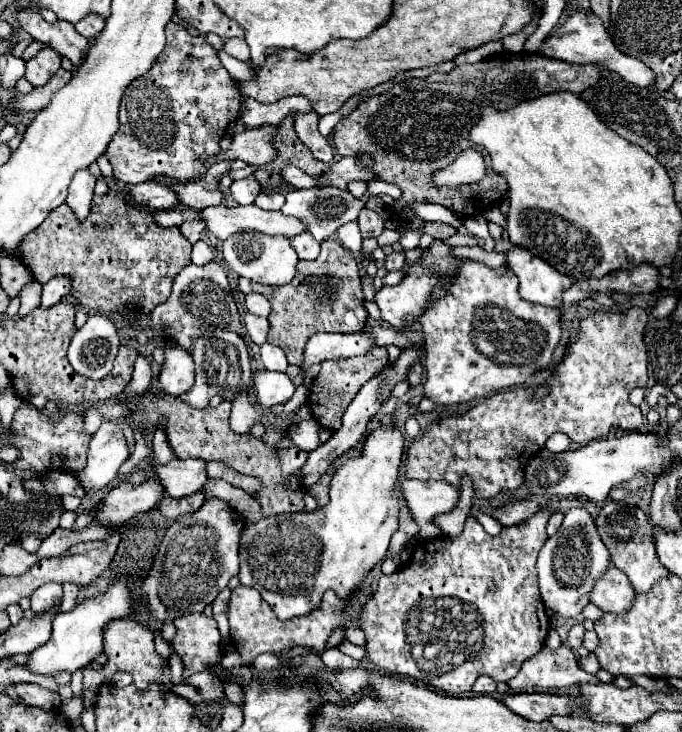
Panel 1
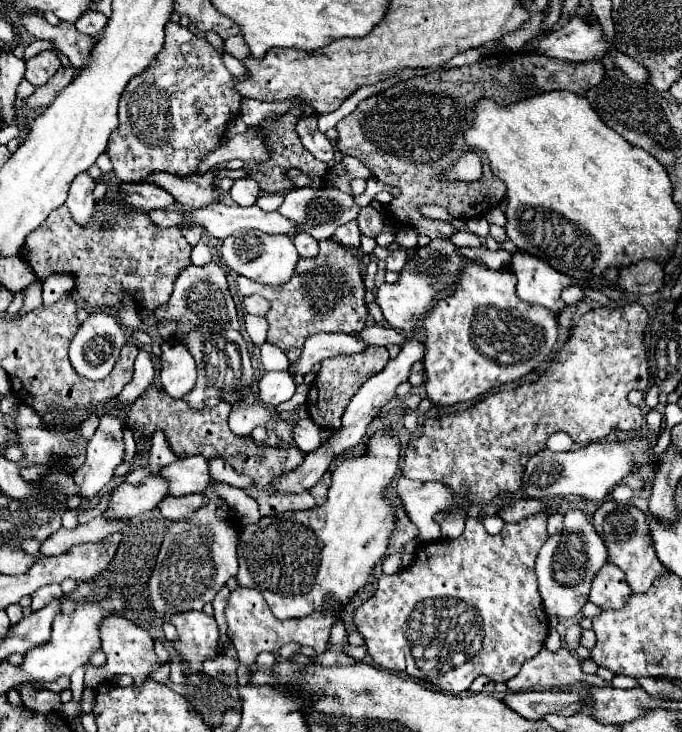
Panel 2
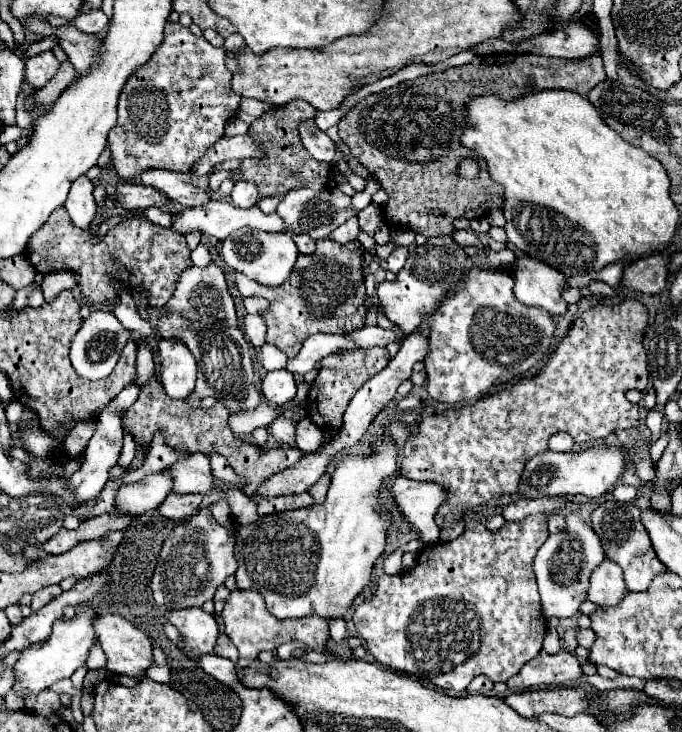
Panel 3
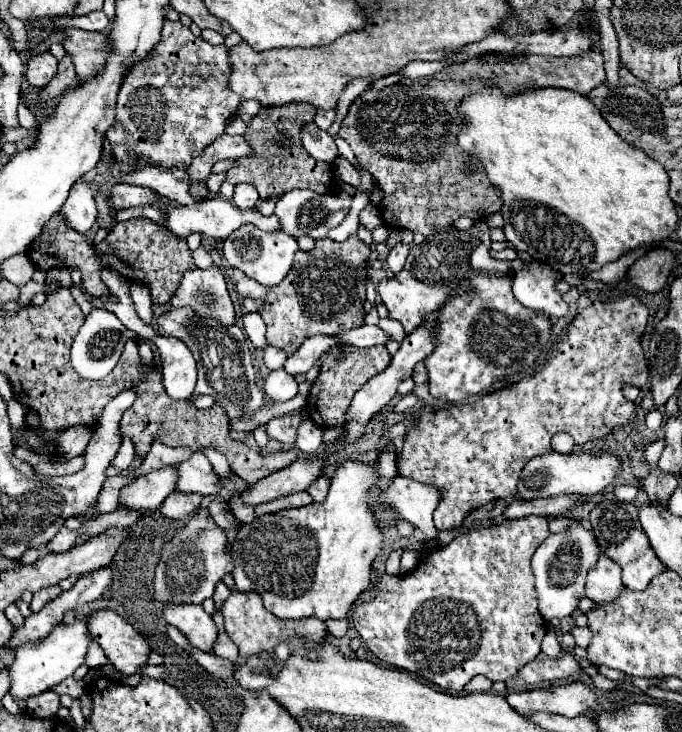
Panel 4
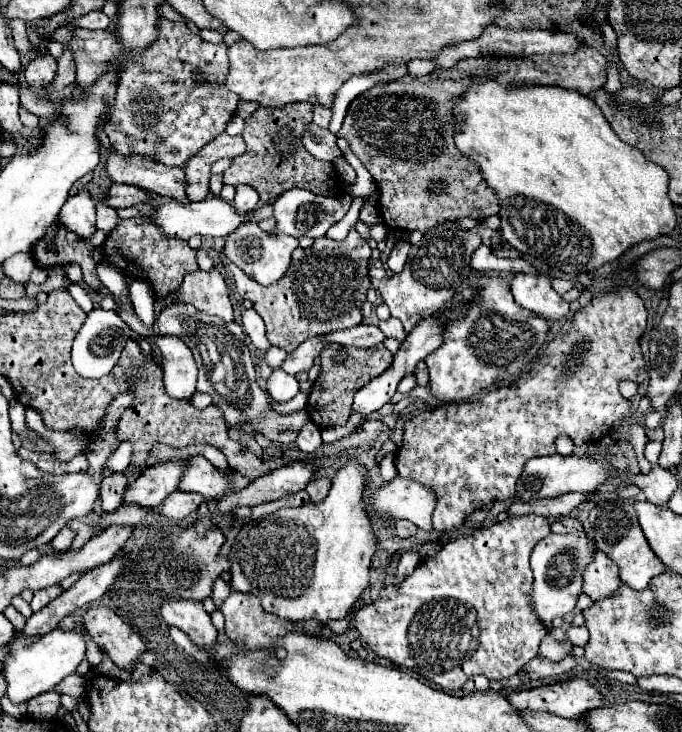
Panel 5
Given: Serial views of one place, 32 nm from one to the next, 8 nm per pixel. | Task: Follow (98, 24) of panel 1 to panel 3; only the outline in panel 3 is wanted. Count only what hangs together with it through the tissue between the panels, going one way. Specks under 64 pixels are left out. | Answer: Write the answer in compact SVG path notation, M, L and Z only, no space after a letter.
M94 10L94 12L88 12L88 14L80 14L74 20L68 20L66 24L72 24L78 30L88 32L88 34L104 34L106 28L108 28L108 24L110 24L110 20L106 18L104 12Z

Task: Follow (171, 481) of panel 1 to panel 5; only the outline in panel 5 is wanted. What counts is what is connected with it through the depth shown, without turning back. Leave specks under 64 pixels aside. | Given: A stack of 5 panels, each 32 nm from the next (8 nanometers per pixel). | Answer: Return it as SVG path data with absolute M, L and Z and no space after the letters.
M192 456L188 462L188 472L180 480L180 490L198 492L206 498L218 500L232 486L232 470L218 470L204 456Z

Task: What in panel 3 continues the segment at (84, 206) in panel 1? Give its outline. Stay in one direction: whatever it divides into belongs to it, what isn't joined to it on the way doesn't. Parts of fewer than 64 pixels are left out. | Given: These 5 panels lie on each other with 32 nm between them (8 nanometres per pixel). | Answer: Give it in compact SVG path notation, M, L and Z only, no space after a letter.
M80 176L72 184L68 200L64 204L72 224L80 230L88 230L96 216L96 202L94 202L92 190L94 190L94 184L86 176Z

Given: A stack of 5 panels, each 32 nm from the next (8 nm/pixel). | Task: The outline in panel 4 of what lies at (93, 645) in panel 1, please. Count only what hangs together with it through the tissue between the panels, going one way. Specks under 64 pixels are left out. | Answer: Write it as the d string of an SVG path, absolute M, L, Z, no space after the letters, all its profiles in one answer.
M80 618L72 626L58 624L46 638L36 642L24 642L14 648L14 660L8 666L10 676L10 696L14 700L26 700L40 692L52 690L58 682L72 676L74 670L84 662L86 650L90 642L90 632L86 628L86 620Z

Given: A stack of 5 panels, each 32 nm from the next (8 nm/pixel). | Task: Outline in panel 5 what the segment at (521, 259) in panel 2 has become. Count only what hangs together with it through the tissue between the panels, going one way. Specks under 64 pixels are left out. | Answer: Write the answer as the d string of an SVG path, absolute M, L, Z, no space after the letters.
M518 272L510 284L510 290L514 300L522 308L548 322L560 320L568 314L568 302L564 302L562 296L554 292L554 288L550 286L550 278L540 272L536 276Z

